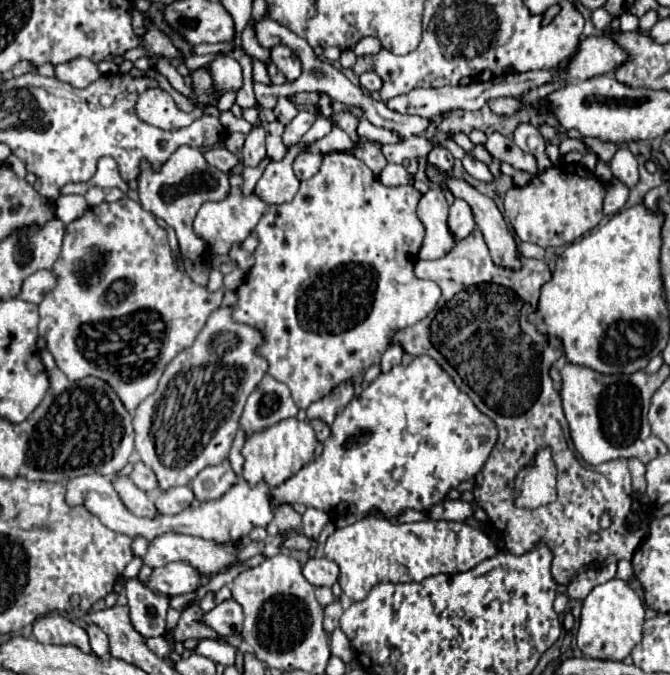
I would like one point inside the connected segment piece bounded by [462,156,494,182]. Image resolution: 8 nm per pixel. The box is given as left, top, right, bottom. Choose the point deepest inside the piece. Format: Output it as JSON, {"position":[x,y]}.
{"position":[479,170]}

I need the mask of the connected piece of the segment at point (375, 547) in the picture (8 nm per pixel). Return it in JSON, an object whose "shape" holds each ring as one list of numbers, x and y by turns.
{"shape":[[366,516,346,528,338,528,328,536,324,546,326,558,340,566,338,584,350,600,364,600,378,582,420,582,434,574,466,572,486,558,498,554,494,542,478,528,466,522,422,520,412,524,398,524,386,518]]}

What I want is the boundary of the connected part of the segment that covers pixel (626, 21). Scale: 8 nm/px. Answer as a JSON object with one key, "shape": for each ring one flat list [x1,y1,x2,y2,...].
{"shape":[[624,10,622,16,620,16,620,30,622,30,622,32,632,32,632,30,636,30,636,28,638,28,638,18]]}

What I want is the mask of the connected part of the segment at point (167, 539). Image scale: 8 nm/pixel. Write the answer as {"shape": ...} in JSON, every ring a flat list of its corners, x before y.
{"shape":[[164,534,150,540,144,564,150,568,164,566,168,562,186,560,200,570,202,576,214,576,228,570,236,560,238,548,222,546,214,540,204,540,184,534]]}

